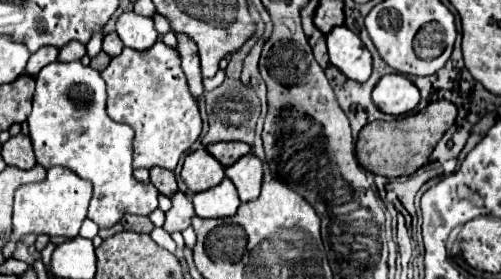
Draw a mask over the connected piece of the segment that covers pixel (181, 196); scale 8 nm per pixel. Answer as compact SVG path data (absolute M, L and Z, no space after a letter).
M177 190L177 194L171 196L171 210L165 212L165 224L163 228L173 234L173 232L181 232L185 228L191 226L191 216L195 214L193 210L193 202L191 202L191 196Z

